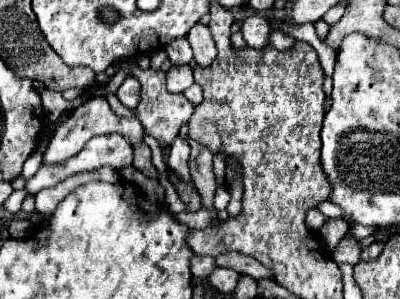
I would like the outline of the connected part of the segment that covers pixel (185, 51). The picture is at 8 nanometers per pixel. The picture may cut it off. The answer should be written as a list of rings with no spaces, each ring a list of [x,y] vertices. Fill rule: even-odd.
[[[178,38],[174,42],[168,42],[164,46],[164,50],[166,50],[172,64],[188,64],[192,60],[192,48],[186,38]]]

